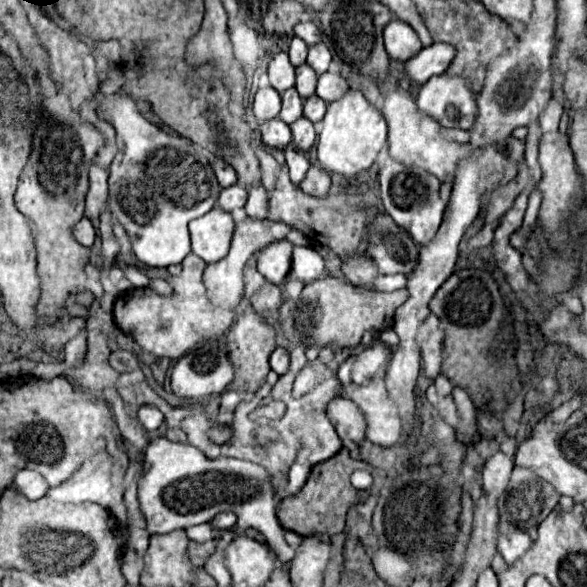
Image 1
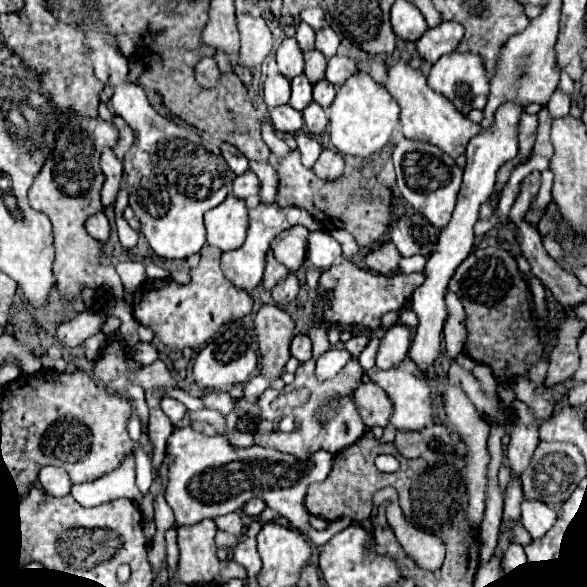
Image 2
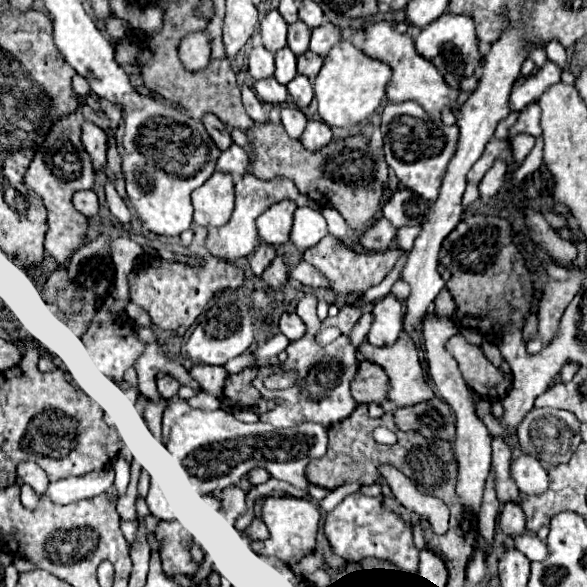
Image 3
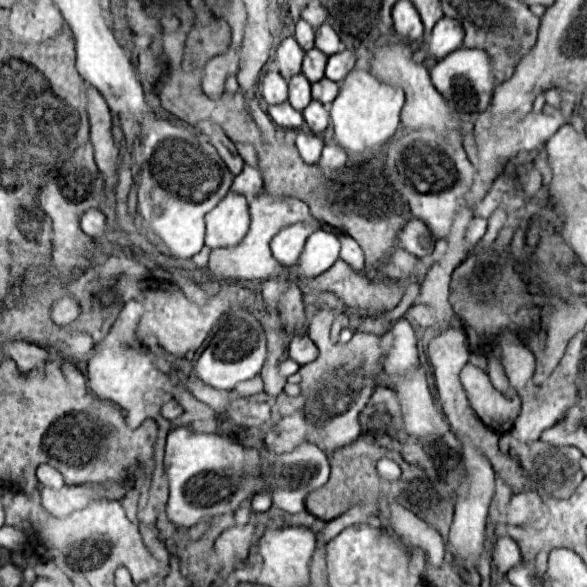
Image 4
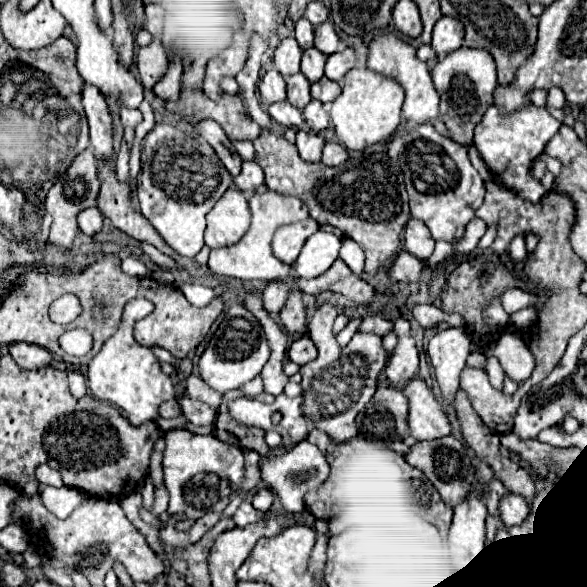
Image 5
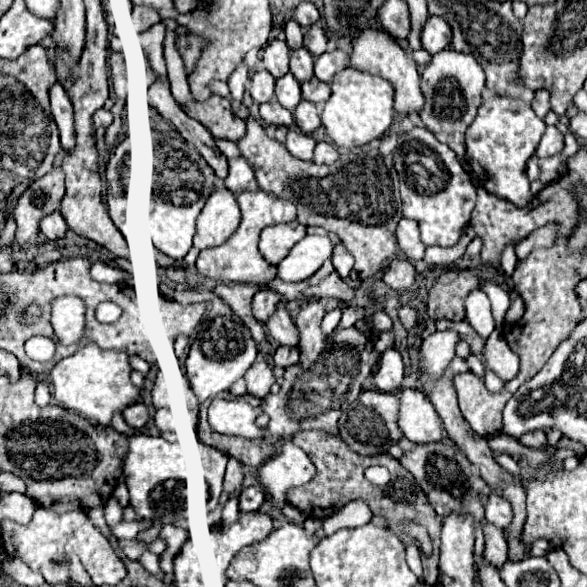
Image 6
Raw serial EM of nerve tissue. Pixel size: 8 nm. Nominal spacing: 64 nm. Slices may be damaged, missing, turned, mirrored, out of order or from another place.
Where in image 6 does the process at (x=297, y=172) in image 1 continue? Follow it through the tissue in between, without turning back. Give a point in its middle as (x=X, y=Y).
(x=298, y=144)

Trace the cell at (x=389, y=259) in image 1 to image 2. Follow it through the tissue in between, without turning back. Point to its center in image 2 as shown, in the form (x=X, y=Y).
(x=415, y=236)

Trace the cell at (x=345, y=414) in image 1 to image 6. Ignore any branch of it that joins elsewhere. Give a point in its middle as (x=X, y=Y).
(x=371, y=425)

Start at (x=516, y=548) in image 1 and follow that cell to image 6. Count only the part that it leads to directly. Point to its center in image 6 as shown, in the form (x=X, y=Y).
(x=497, y=511)

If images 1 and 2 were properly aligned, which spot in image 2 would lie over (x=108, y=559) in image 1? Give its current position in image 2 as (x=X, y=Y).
(x=137, y=552)

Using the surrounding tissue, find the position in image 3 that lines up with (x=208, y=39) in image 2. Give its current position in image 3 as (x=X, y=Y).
(x=191, y=16)

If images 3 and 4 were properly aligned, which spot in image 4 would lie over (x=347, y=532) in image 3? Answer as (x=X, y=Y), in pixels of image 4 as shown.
(x=342, y=566)

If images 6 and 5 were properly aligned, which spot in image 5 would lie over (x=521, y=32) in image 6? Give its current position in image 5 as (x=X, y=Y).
(x=536, y=29)

